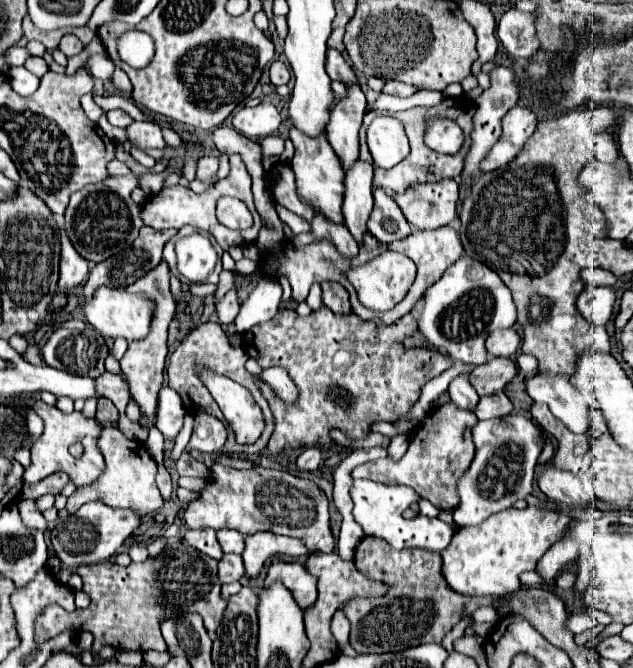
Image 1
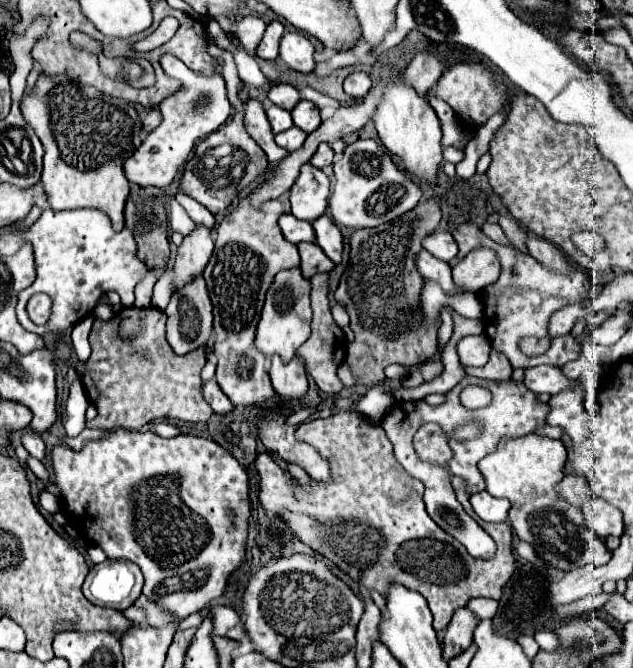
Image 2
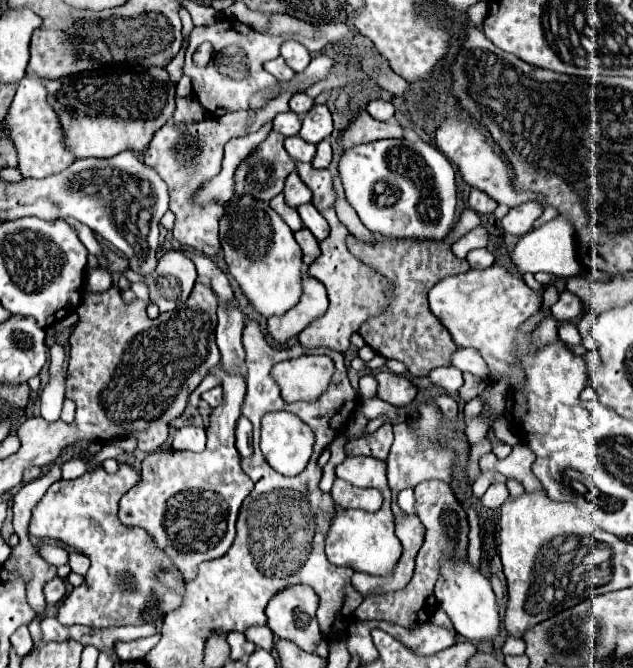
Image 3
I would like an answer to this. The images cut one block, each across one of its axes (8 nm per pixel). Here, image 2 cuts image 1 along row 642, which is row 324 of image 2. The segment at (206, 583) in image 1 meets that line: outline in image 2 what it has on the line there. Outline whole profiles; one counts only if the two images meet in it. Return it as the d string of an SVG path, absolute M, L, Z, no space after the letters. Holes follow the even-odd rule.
M124 308L118 316L110 322L94 320L90 332L90 346L92 354L88 358L84 388L90 402L96 406L98 415L94 420L86 422L87 428L100 430L140 430L144 424L152 422L154 418L176 418L182 422L206 422L212 416L212 408L202 398L202 380L200 370L206 364L206 350L196 348L186 356L178 356L172 352L172 346L166 340L166 316L156 308Z

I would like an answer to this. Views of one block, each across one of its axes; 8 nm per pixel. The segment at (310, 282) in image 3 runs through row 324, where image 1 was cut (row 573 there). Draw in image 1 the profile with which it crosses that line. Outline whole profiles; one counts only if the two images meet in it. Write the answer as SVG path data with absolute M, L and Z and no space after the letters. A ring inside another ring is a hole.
M274 562L264 578L264 588L272 582L284 584L302 612L316 602L316 578L310 578L310 574L298 562Z

